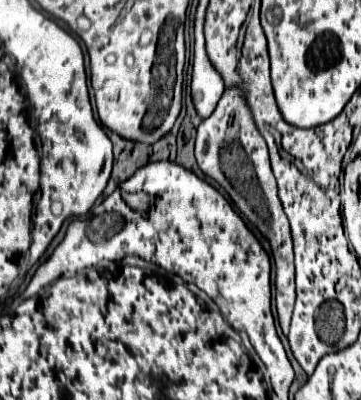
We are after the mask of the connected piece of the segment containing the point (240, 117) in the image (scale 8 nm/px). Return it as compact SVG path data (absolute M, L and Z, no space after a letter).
M240 89L224 91L214 113L204 119L198 127L196 135L196 161L200 169L218 181L238 205L240 213L252 221L262 235L268 237L272 245L272 253L276 259L276 307L278 321L284 333L288 333L290 317L294 309L294 251L292 251L292 235L286 213L278 199L276 179L270 169L268 147L258 129L254 127L254 119L250 119L250 109L246 107L244 93Z

